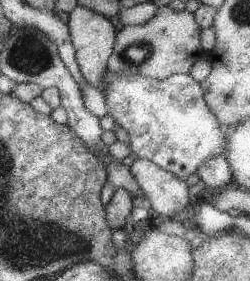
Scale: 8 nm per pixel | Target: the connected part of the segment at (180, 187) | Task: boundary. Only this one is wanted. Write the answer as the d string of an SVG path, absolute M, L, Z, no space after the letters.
M137 159L130 167L133 178L146 195L147 205L165 216L179 216L189 206L192 195L184 179L163 170L147 159Z

